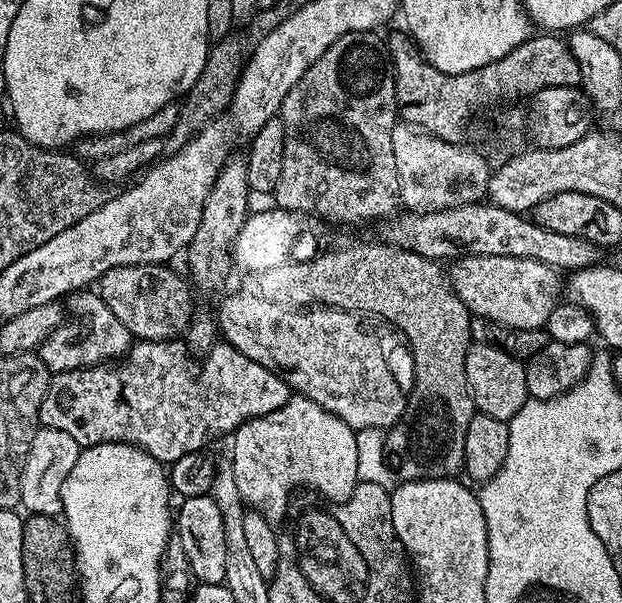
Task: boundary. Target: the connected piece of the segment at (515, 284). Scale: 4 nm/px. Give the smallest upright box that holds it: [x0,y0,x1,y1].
[447,256,563,330]

